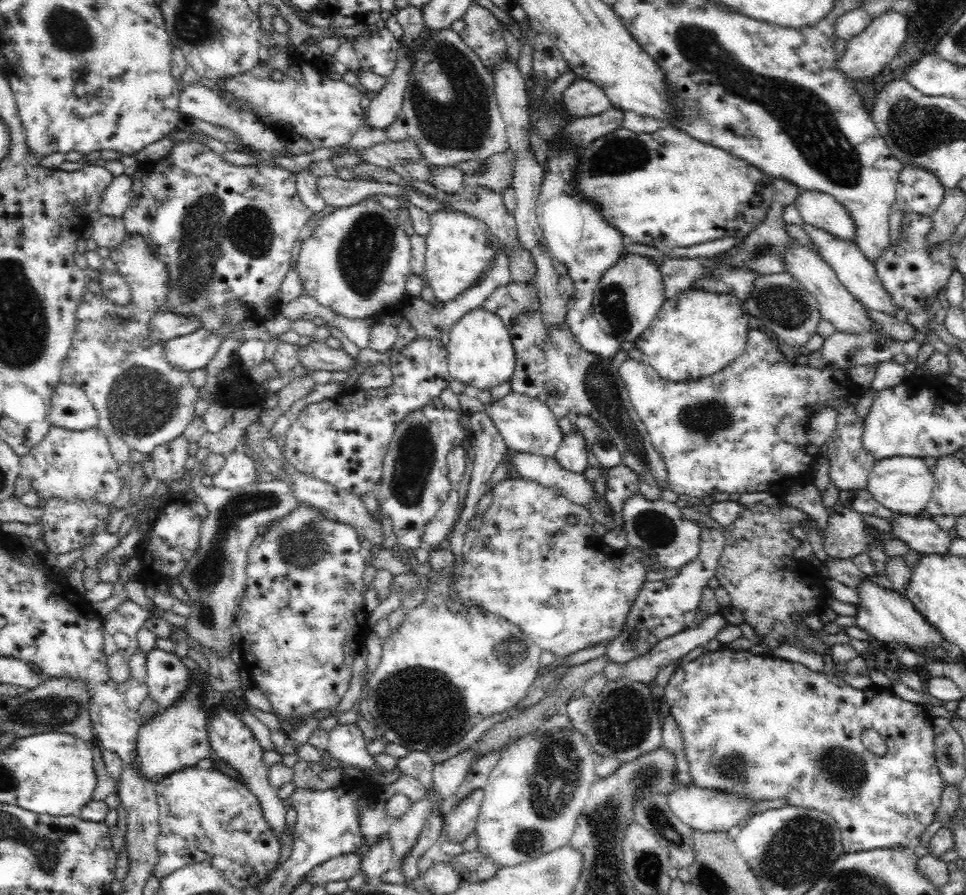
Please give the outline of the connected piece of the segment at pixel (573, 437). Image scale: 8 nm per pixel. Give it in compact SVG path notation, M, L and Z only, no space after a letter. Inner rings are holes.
M571 431L564 436L562 445L558 447L555 460L569 472L576 472L577 474L586 473L588 469L588 448L586 448L586 442L584 436L578 431Z

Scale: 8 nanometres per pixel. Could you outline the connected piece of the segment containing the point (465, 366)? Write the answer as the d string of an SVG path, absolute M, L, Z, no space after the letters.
M484 305L470 309L449 330L446 348L449 375L481 390L492 389L498 383L510 380L515 363L511 342L511 334L497 314L484 308Z

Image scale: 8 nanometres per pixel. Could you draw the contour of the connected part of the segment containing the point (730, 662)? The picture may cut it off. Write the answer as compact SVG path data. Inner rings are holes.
M720 647L716 650L706 650L701 656L685 663L680 663L668 684L664 686L664 696L668 704L668 714L675 720L680 729L684 753L689 763L692 784L703 789L718 789L720 791L746 795L752 801L776 800L789 798L790 805L814 808L832 816L840 827L843 849L848 853L878 848L906 848L914 845L918 836L934 822L936 809L941 803L945 780L936 763L936 733L934 733L934 717L928 714L925 705L916 704L896 696L891 689L870 687L858 690L849 686L845 680L833 677L829 672L818 674L803 664L796 663L792 658L780 660L774 656L754 655L748 649L732 649ZM873 728L884 739L886 752L883 755L873 755L862 744L860 731Z

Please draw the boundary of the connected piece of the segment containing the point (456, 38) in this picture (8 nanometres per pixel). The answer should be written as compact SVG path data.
M409 4L404 8L397 8L394 14L402 28L400 47L406 51L412 66L407 68L407 87L404 89L399 113L383 128L385 142L411 140L425 164L432 167L453 166L464 172L468 179L472 179L486 168L488 158L506 154L509 150L505 122L493 92L491 70L467 46L459 32L451 27L439 31L428 29L428 23L422 17L422 9Z

